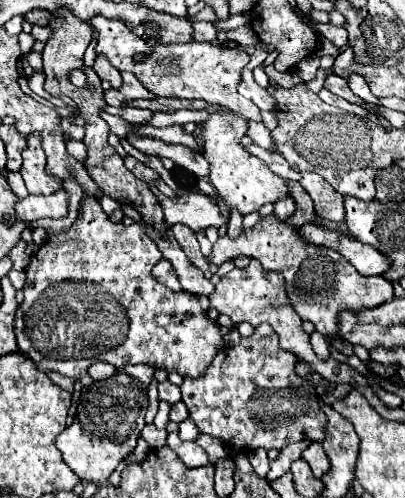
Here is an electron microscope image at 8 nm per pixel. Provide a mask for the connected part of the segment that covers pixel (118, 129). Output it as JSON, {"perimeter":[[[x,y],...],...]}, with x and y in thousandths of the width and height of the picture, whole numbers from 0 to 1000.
{"perimeter":[[[259,223],[247,227],[247,233],[262,247],[267,247],[267,255],[272,255],[272,263],[286,271],[286,275],[296,275],[296,279],[306,279],[311,275],[311,263],[316,263],[316,255],[321,255],[321,247],[311,247],[306,239],[296,239],[296,235],[281,235],[281,231],[272,231]]]}

